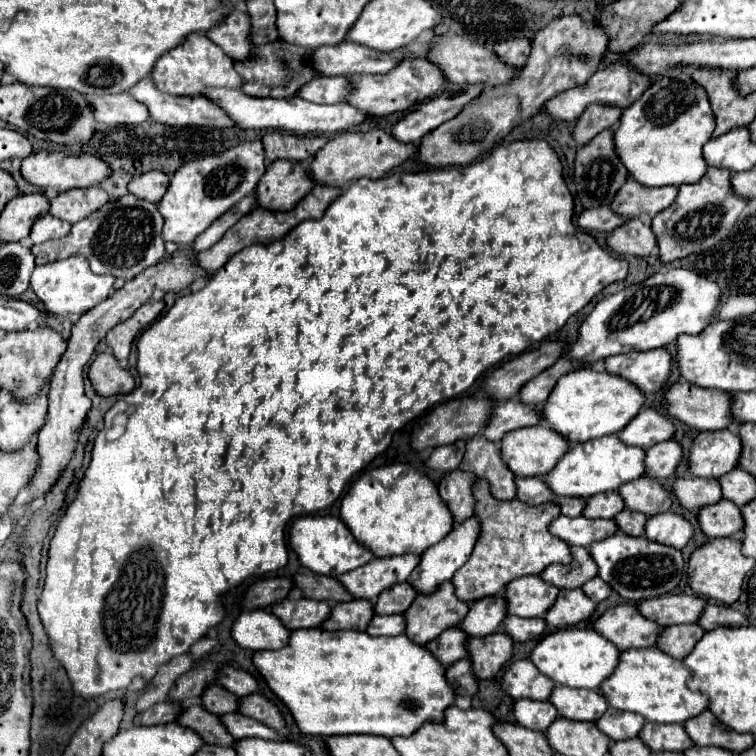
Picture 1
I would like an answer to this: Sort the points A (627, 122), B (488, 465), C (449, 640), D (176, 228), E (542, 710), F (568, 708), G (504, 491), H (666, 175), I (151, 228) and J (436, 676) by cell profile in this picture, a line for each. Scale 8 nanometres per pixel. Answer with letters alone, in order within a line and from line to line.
A H
B G
C
D
E
F
I
J

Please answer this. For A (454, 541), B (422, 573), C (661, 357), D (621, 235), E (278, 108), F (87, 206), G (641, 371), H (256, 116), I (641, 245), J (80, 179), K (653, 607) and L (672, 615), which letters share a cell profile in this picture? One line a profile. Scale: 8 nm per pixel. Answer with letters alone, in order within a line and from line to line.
A B
C G
D I
E H
F
J
K L

